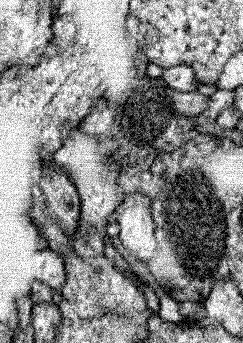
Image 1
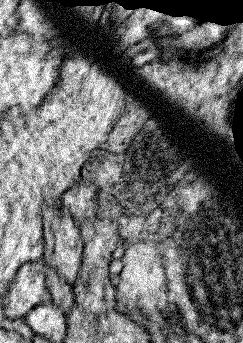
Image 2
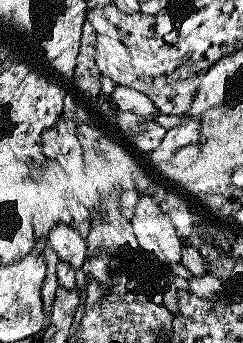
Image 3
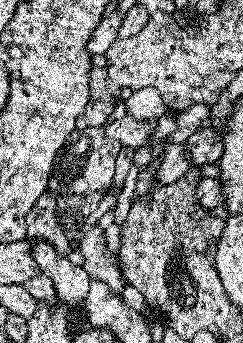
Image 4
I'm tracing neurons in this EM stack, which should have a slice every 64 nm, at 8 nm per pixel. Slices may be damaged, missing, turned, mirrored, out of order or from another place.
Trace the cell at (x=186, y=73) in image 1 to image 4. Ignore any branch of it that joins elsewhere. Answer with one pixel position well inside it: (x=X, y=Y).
(x=146, y=104)

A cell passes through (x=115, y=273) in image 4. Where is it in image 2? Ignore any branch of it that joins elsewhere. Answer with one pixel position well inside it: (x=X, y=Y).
(x=138, y=229)

